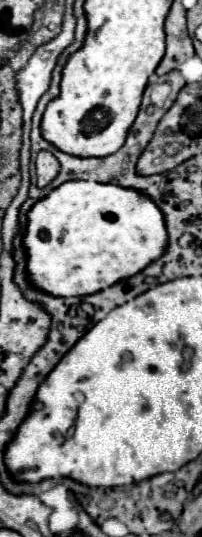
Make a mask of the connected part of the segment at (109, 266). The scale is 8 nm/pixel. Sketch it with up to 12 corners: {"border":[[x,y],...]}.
{"border":[[66,181],[30,209],[30,281],[74,297],[160,259],[138,189]]}

